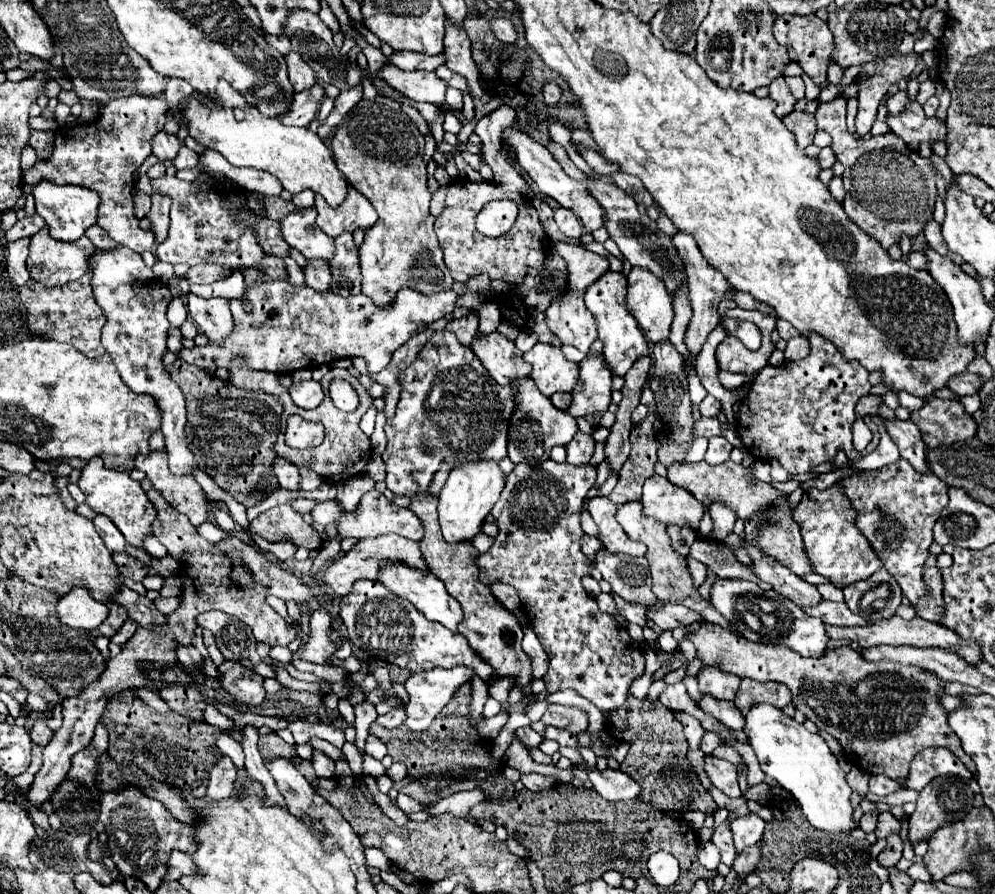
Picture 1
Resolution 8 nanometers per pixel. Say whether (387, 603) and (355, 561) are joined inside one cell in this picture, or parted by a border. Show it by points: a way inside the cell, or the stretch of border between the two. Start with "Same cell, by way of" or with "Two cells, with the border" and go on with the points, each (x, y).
Two cells, with the border (342, 598), (343, 596), (350, 594), (353, 584), (355, 582), (358, 582), (360, 579), (369, 579), (371, 581), (377, 580)

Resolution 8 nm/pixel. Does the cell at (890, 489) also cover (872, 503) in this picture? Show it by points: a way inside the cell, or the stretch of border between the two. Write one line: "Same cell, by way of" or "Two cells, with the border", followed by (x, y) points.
Same cell, by way of (880, 495)

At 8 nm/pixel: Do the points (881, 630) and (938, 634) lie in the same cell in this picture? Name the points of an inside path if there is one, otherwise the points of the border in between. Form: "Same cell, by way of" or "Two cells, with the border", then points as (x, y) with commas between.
Same cell, by way of (911, 635)

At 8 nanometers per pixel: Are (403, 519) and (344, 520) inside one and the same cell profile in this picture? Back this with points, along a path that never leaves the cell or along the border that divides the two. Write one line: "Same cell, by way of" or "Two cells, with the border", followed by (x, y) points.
Same cell, by way of (347, 523)

